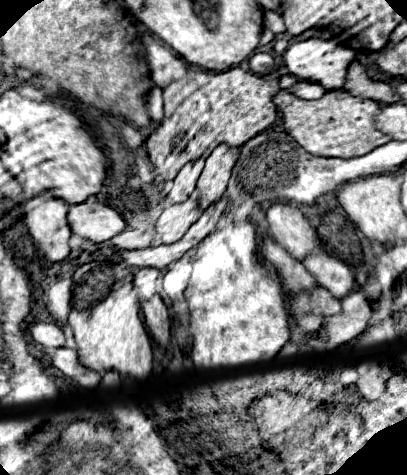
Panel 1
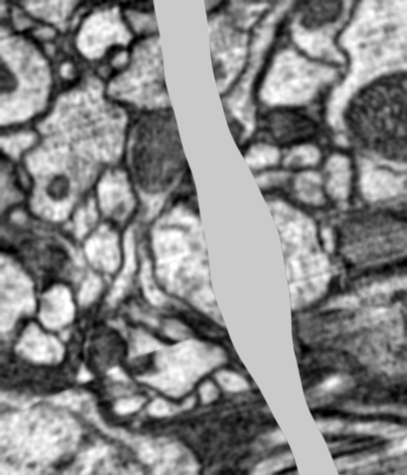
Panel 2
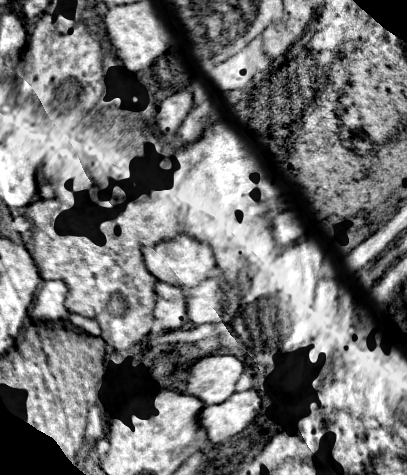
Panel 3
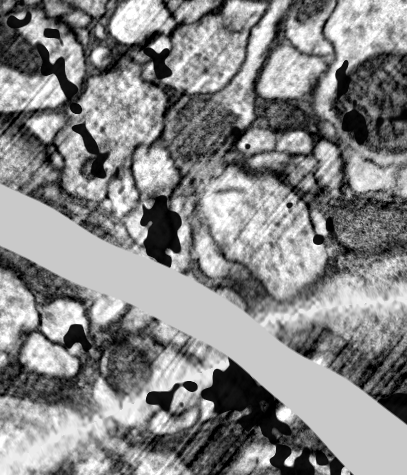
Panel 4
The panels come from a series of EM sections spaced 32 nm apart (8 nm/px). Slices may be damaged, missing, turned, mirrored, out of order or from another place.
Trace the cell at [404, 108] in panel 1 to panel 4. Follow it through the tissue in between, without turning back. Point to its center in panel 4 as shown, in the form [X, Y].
[241, 15]

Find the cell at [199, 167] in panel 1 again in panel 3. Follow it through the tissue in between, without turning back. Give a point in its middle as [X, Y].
[170, 311]

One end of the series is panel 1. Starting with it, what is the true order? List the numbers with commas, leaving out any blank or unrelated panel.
1, 4, 2, 3

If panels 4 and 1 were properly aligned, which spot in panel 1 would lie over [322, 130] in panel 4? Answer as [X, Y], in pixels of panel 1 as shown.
[369, 287]

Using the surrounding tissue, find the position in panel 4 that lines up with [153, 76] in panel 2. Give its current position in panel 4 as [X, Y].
[194, 62]

